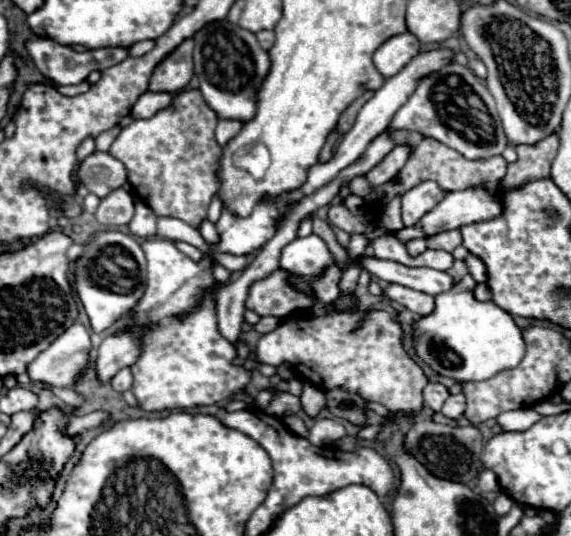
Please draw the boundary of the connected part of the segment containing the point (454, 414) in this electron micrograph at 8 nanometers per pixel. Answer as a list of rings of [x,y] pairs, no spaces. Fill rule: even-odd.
[[[463,393],[451,395],[451,397],[445,401],[443,409],[441,409],[441,413],[443,413],[445,417],[449,417],[449,419],[461,417],[463,411],[465,411],[465,397],[463,397]]]

